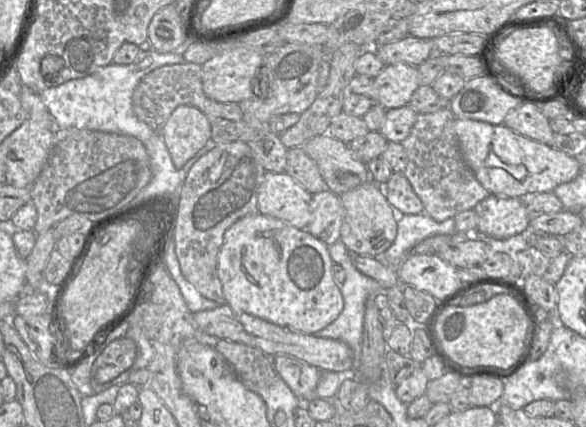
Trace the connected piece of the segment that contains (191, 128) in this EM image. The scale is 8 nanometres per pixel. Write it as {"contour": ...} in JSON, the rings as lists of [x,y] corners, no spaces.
{"contour":[[[183,104],[160,127],[160,134],[175,168],[181,169],[211,141],[211,124],[198,108]]]}

